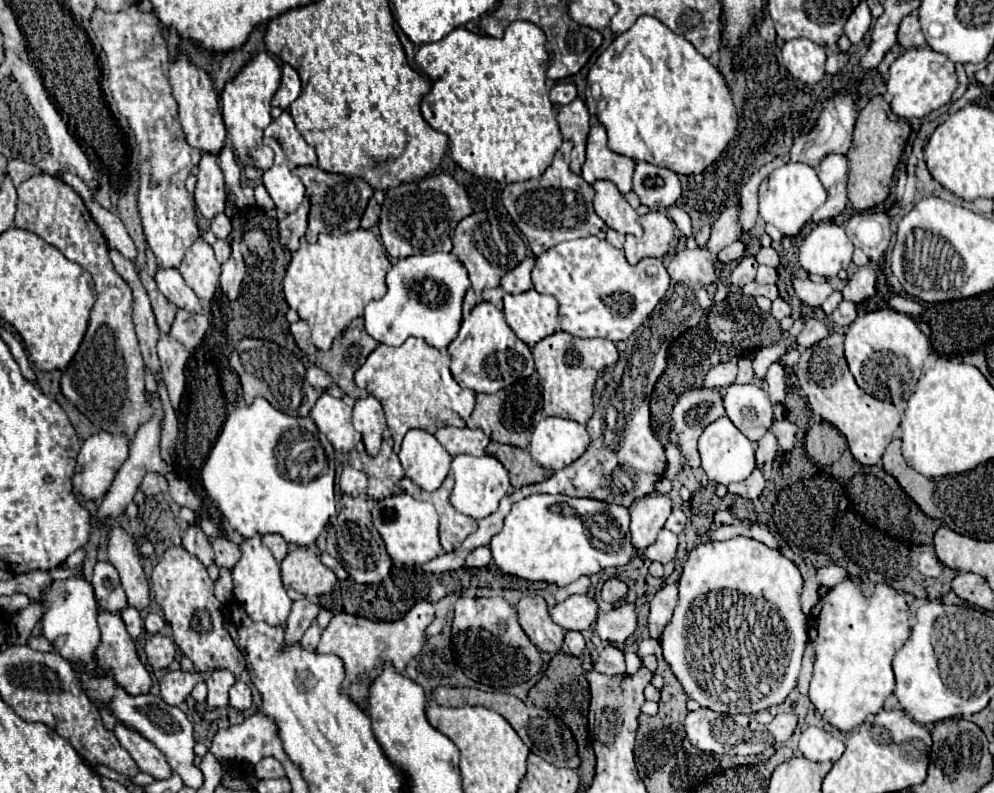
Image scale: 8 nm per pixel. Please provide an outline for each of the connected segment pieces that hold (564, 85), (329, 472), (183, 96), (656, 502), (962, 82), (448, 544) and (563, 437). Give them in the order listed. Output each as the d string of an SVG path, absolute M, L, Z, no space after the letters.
M559 81L551 89L551 103L553 105L565 105L577 99L577 87L571 81Z
M257 397L253 405L243 405L231 411L201 469L207 495L215 501L229 525L245 539L253 535L275 533L281 535L289 545L309 547L317 541L327 521L335 515L335 457L333 447L325 437L317 443L323 451L321 463L317 463L319 451L313 447L297 455L297 459L289 459L287 463L279 463L277 459L275 449L281 437L297 427L305 429L313 437L319 435L309 429L315 427L309 417L289 417L273 409L267 399Z
M177 55L169 69L169 79L173 87L173 97L179 105L179 123L185 131L187 143L201 153L213 153L219 155L219 151L225 147L227 141L227 129L223 127L223 117L219 111L219 99L213 91L211 77L203 71L191 65L183 55Z
M661 493L645 495L643 499L635 501L629 507L631 513L631 543L633 549L643 551L645 547L653 545L657 533L663 529L669 513L671 513L671 499Z
M956 63L955 68L956 68L956 74L958 77L958 87L952 95L950 104L953 104L956 100L958 100L965 93L970 83L966 75L964 65L960 63Z
M449 475L443 485L431 493L431 503L435 505L437 513L439 513L439 539L441 539L441 545L445 551L453 551L457 549L467 535L471 535L477 527L477 521L459 513L451 501L449 501L449 495L451 495L451 489L453 489L453 477Z
M545 417L537 423L529 453L545 469L563 469L579 459L589 447L585 425L561 417Z

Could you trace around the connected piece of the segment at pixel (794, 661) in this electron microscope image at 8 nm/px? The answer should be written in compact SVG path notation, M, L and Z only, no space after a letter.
M733 537L729 541L709 541L709 543L695 547L689 553L687 563L683 565L683 573L679 579L679 603L675 607L673 619L667 623L667 627L663 629L663 633L659 637L659 643L663 649L663 659L669 663L671 671L683 685L687 697L697 701L701 707L707 707L707 709L719 711L719 713L757 713L757 711L765 711L775 705L781 705L789 697L789 693L797 687L803 649L809 641L807 615L801 611L801 603L799 603L801 591L803 591L803 577L801 577L797 565L791 559L787 559L779 549L771 549L761 541L755 541L749 537Z

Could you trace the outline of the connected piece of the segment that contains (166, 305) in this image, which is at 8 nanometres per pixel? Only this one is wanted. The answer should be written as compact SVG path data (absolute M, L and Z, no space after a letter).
M141 271L141 281L149 293L149 299L151 299L151 305L153 305L153 313L155 313L155 319L157 319L157 327L161 331L161 335L167 335L169 329L171 329L171 323L175 319L175 311L177 307L157 289L155 285L155 279L147 275L147 271Z

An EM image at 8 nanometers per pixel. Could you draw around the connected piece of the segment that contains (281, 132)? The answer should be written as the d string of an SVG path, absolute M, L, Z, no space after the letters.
M283 111L279 119L273 119L273 123L265 129L265 135L273 137L281 143L281 147L291 163L313 165L313 167L317 165L315 149L301 137L301 133L297 131L297 127L287 111Z

